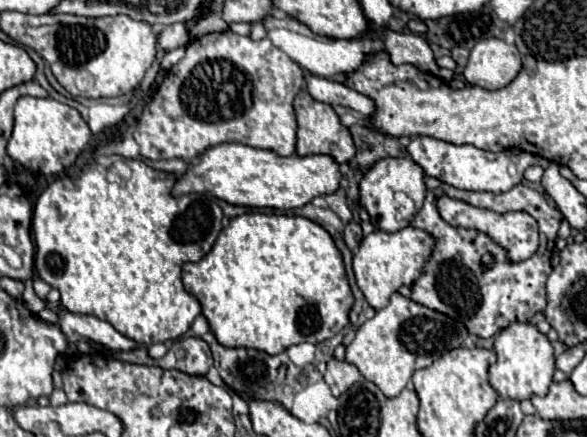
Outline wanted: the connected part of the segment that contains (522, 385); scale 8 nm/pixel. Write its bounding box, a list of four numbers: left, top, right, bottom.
[489,322,555,400]

